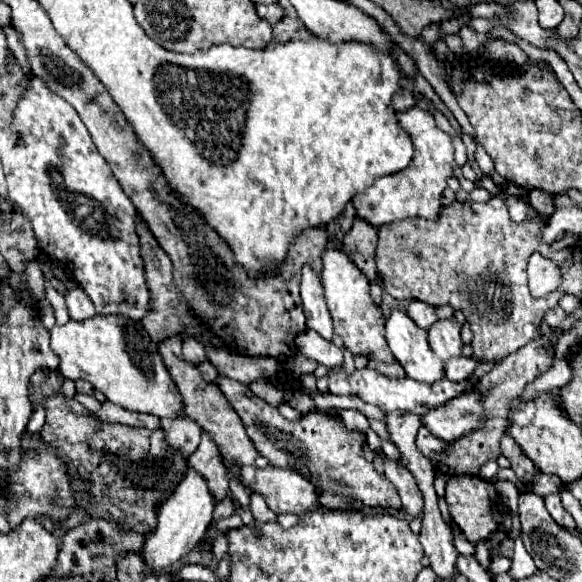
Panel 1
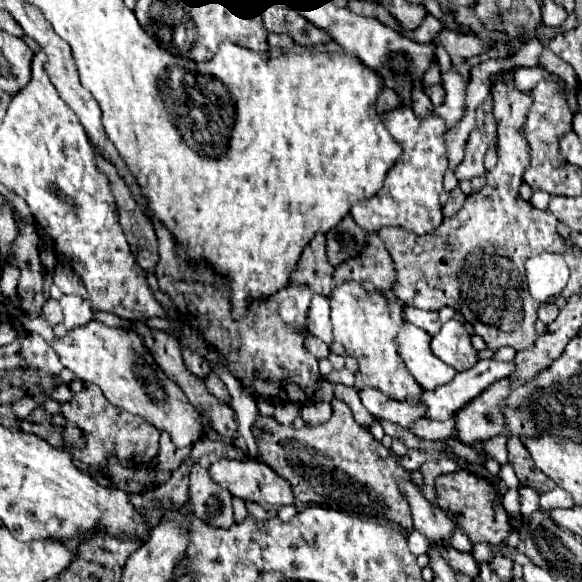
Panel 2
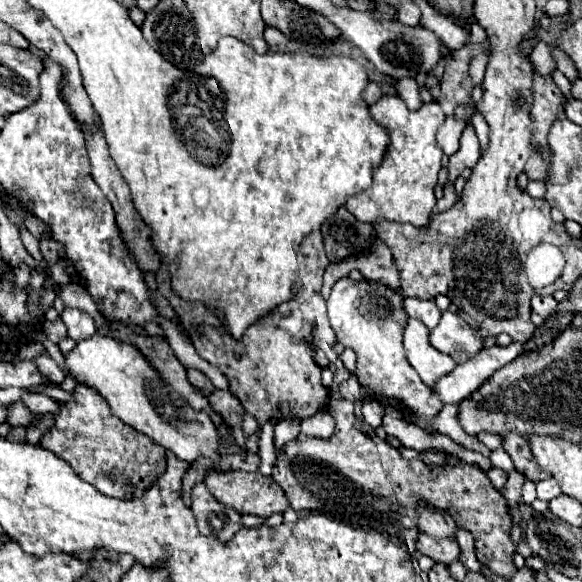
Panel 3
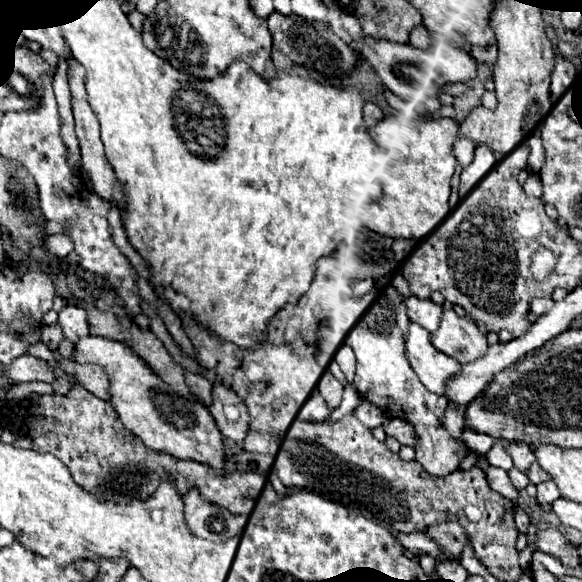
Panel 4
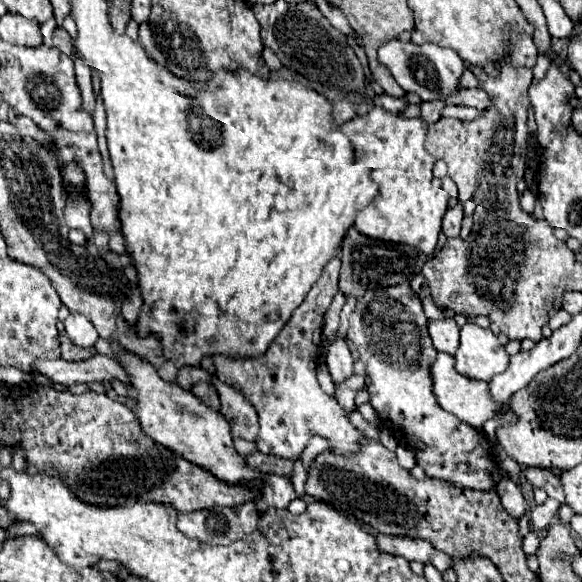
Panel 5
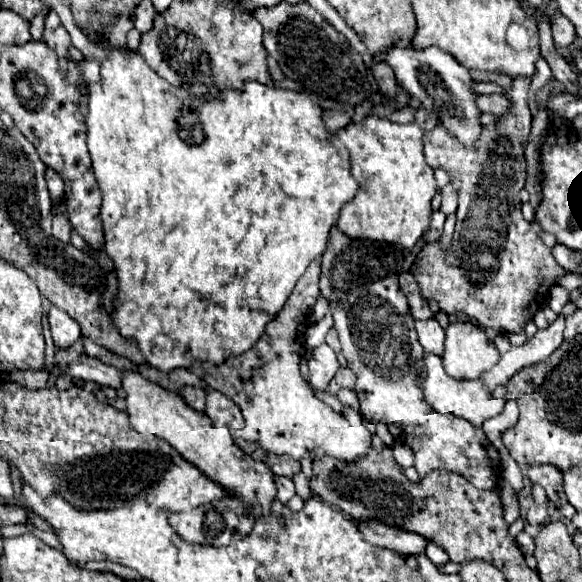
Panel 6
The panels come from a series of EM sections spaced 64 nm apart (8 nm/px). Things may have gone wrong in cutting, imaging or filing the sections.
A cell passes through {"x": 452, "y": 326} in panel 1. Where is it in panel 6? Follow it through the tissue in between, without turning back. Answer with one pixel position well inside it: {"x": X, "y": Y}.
{"x": 469, "y": 355}

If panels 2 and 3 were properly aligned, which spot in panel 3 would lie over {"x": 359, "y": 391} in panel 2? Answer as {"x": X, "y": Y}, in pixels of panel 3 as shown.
{"x": 355, "y": 381}

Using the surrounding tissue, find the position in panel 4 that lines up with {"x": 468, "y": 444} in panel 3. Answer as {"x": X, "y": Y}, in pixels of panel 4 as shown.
{"x": 468, "y": 445}

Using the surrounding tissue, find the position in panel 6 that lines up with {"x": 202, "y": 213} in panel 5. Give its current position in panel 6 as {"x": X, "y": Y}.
{"x": 186, "y": 209}

